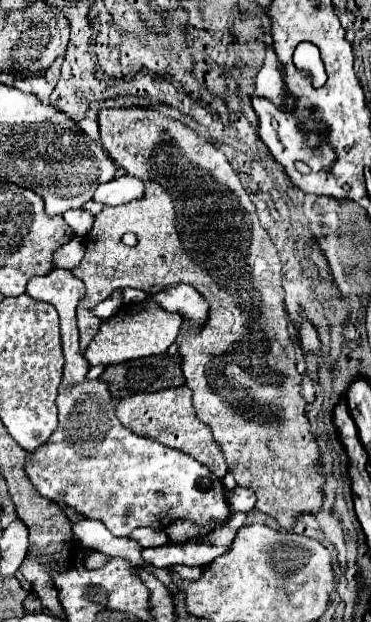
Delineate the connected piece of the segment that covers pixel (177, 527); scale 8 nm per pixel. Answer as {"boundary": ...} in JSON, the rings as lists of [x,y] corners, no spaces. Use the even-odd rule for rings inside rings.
{"boundary":[[[177,519],[165,529],[165,533],[169,535],[171,541],[181,541],[181,539],[187,539],[187,537],[197,537],[199,529],[189,519]]]}

